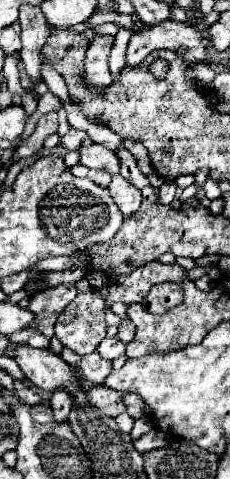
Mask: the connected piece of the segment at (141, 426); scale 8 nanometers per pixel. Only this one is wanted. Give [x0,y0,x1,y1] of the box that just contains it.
[131,417,155,439]

